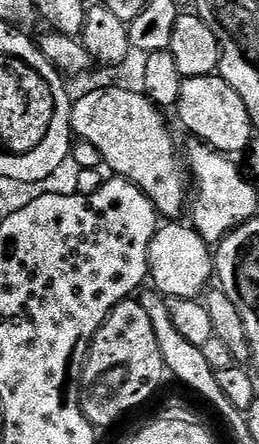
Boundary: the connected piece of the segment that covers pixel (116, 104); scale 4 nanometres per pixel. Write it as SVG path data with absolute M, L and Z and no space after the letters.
M92 89L89 93L84 93L79 98L75 98L72 107L72 132L77 138L86 143L94 143L94 147L98 147L100 152L100 160L105 166L109 165L112 168L111 172L117 177L125 177L130 183L134 183L139 189L141 189L144 194L146 194L149 199L154 203L157 214L164 219L176 219L180 212L185 212L186 206L190 201L190 173L186 168L185 162L182 160L182 153L176 150L176 141L172 138L172 133L168 130L168 125L164 122L164 117L162 114L161 106L155 105L153 101L150 100L147 95L143 92L137 91L135 93L132 89Z

